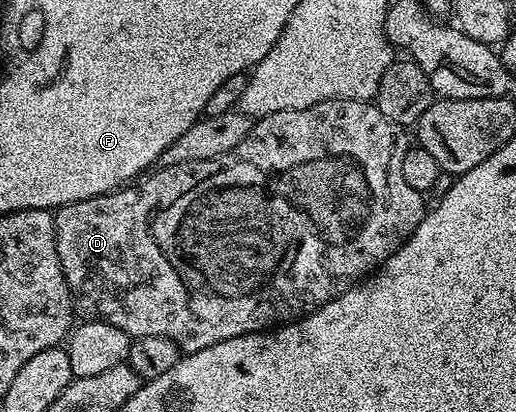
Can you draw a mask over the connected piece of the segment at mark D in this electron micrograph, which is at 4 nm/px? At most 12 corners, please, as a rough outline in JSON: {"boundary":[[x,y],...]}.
{"boundary":[[375,101],[59,207],[75,309],[184,354],[424,219]]}

